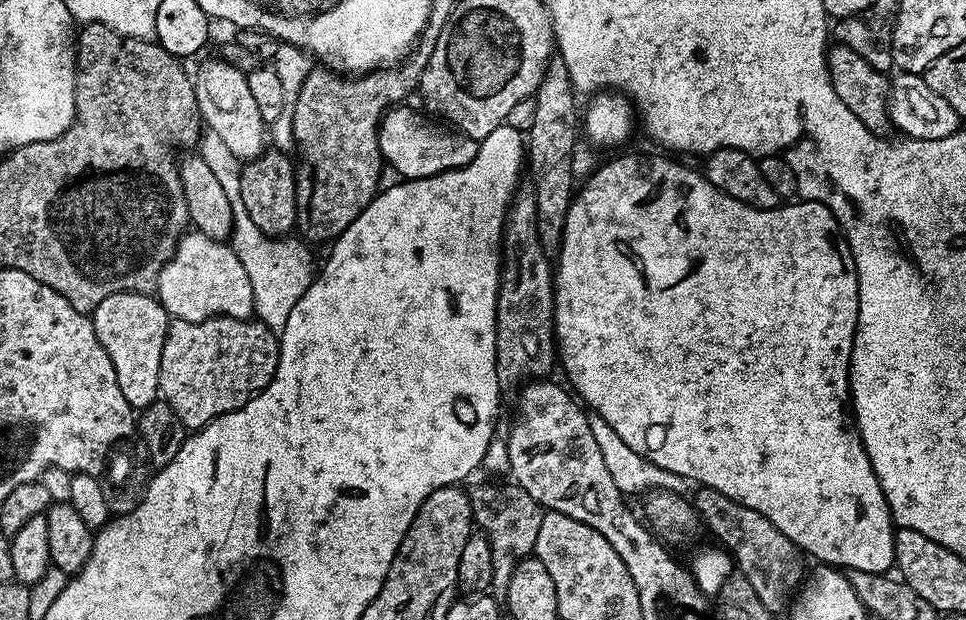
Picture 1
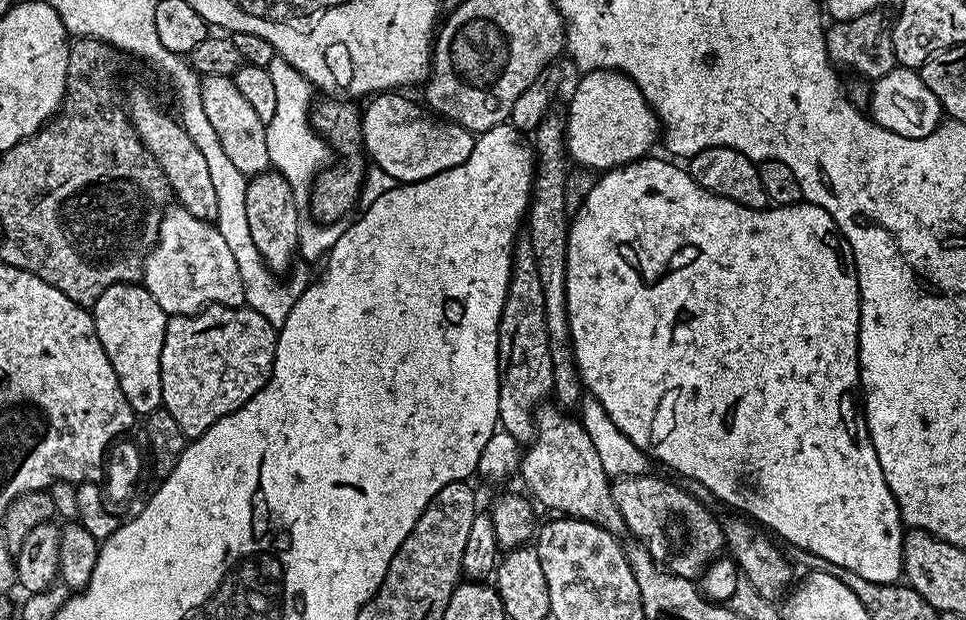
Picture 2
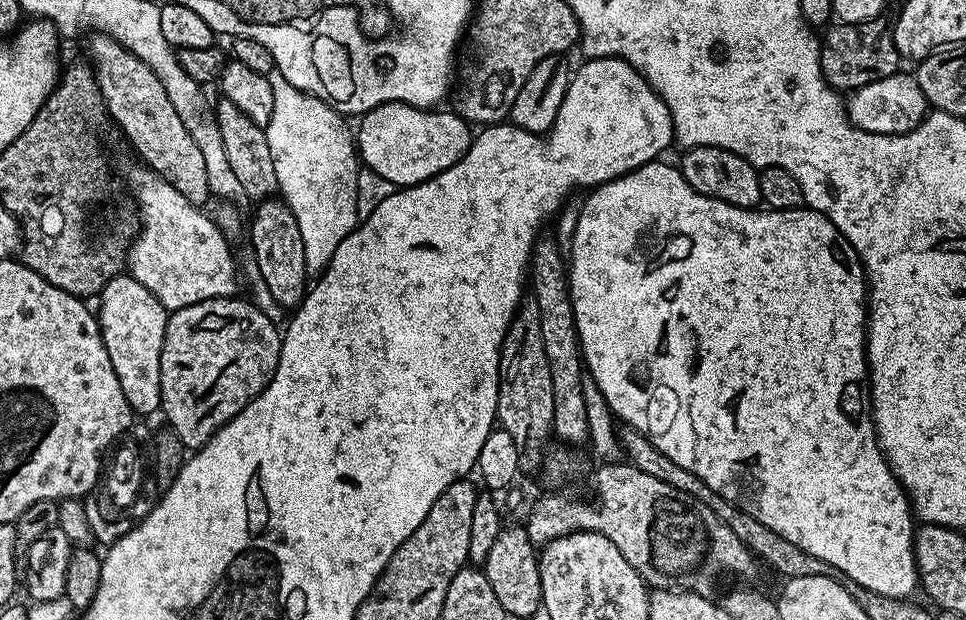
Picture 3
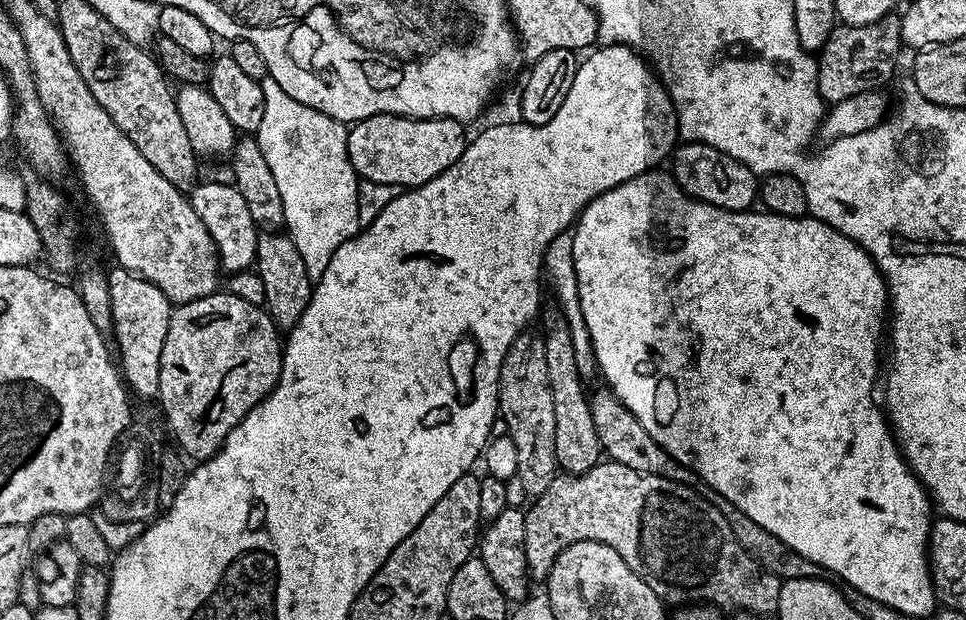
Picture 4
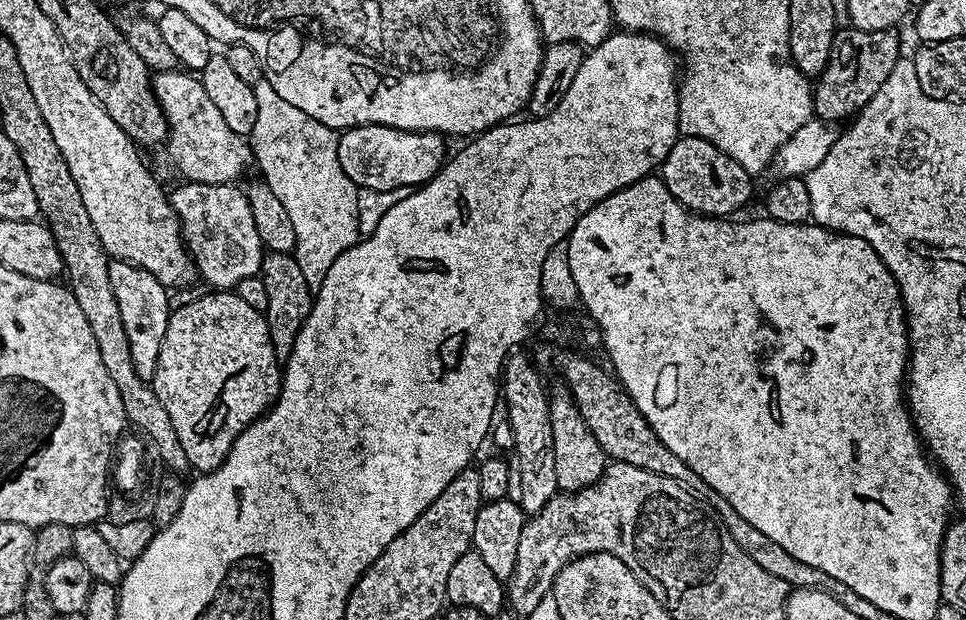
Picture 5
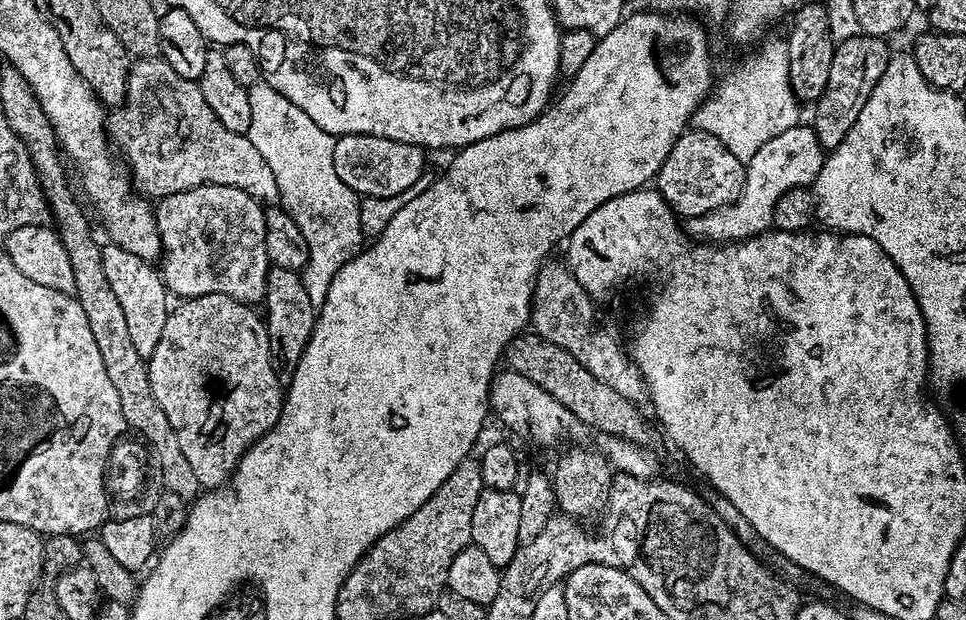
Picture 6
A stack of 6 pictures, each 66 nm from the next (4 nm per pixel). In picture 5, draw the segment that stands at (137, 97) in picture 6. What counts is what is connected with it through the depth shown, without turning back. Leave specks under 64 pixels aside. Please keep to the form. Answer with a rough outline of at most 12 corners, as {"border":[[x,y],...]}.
{"border":[[187,70],[158,72],[168,160],[193,184],[231,184],[249,141]]}

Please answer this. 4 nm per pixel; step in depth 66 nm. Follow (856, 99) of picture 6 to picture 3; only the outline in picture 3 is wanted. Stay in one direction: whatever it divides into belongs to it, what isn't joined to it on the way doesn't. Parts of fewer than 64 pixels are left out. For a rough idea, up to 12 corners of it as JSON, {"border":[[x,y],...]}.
{"border":[[893,21],[836,22],[820,40],[822,74],[851,94],[897,75]]}

